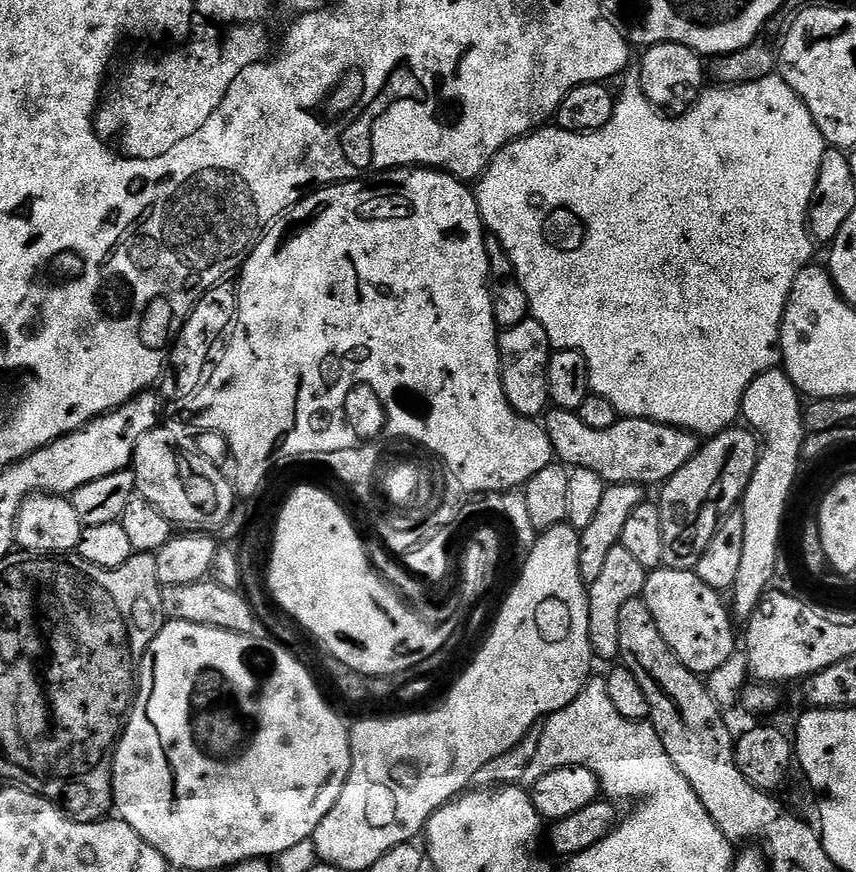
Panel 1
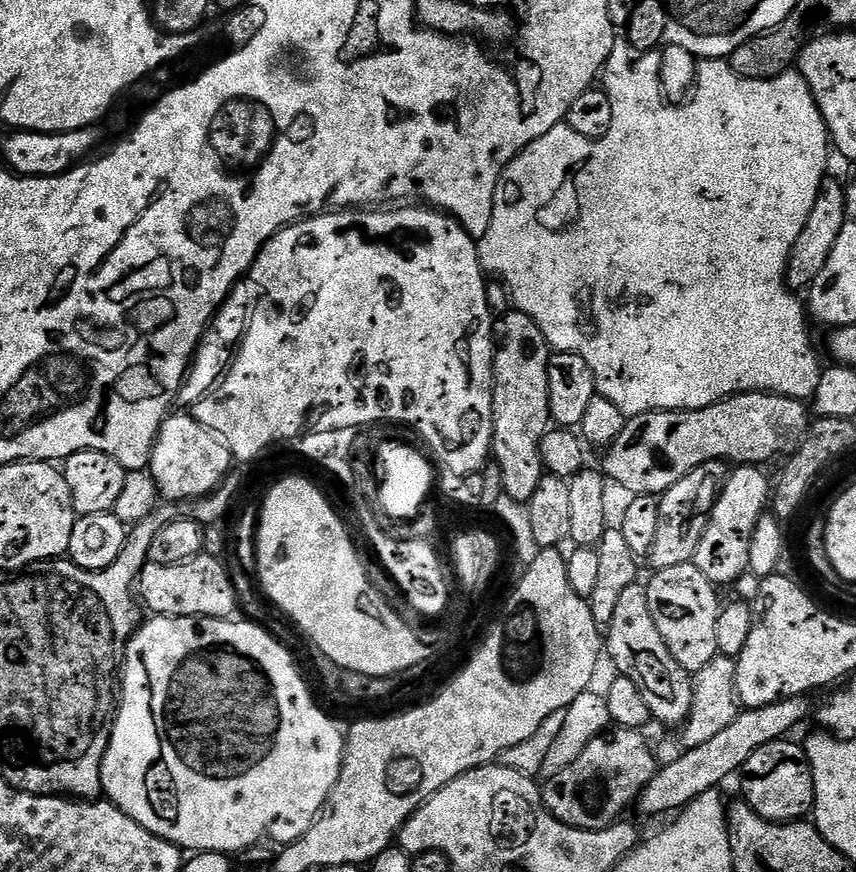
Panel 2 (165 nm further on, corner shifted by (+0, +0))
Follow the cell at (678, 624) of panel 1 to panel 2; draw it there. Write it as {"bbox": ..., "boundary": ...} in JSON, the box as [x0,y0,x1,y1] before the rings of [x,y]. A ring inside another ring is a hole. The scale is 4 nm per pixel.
{"bbox":[647,563,722,674],"boundary":[[[694,563],[670,566],[661,572],[651,573],[652,581],[647,581],[650,598],[650,614],[654,614],[654,626],[662,634],[662,642],[670,654],[689,674],[697,674],[718,653],[717,625],[722,609],[722,601],[716,597],[717,585],[711,584]]]}

